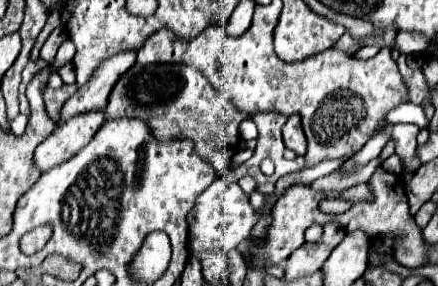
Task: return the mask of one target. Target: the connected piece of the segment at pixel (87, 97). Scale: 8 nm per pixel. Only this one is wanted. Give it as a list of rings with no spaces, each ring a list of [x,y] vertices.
[[[124,51],[120,55],[112,55],[104,59],[100,67],[92,73],[90,81],[78,87],[78,91],[66,101],[66,105],[62,107],[62,121],[78,113],[98,111],[106,107],[114,81],[118,81],[118,77],[126,73],[126,69],[134,65],[134,61],[136,61],[136,51]]]

